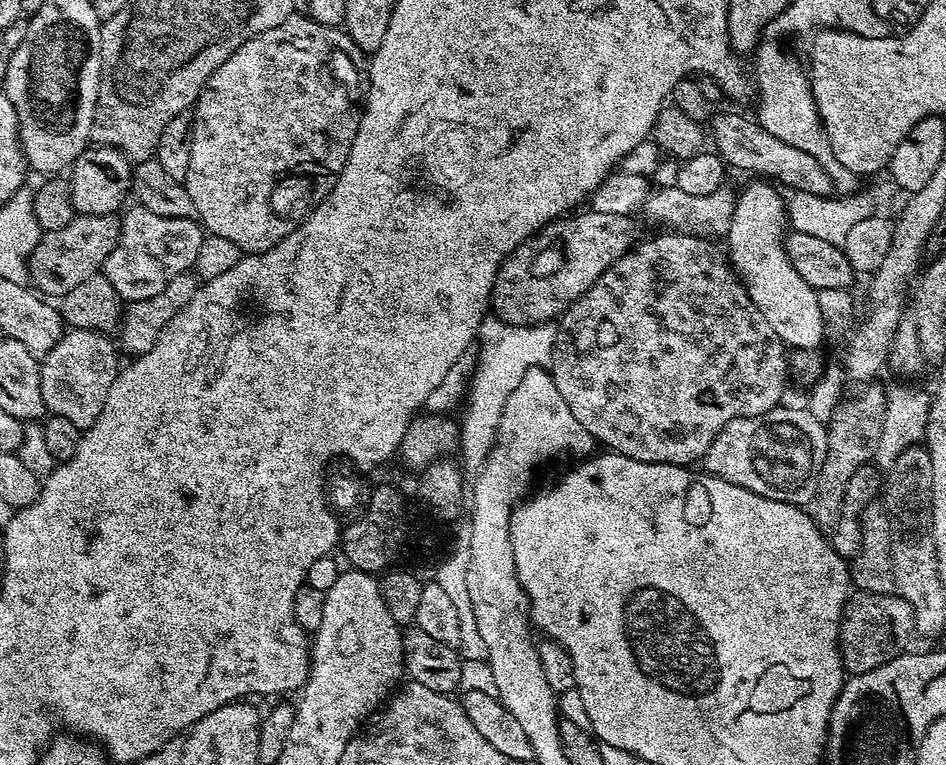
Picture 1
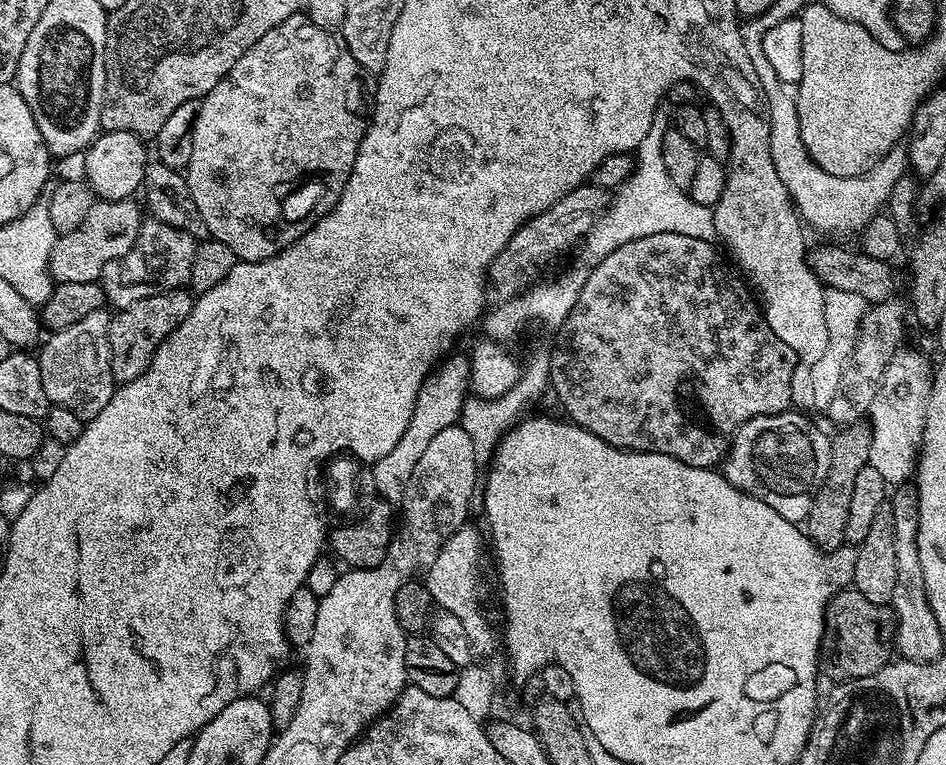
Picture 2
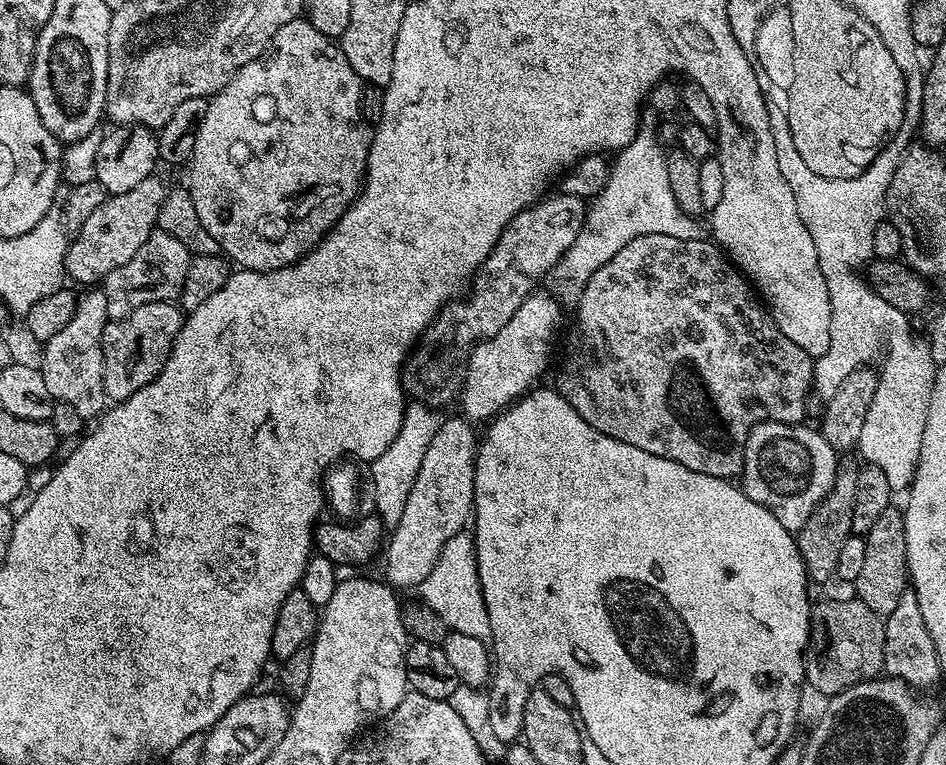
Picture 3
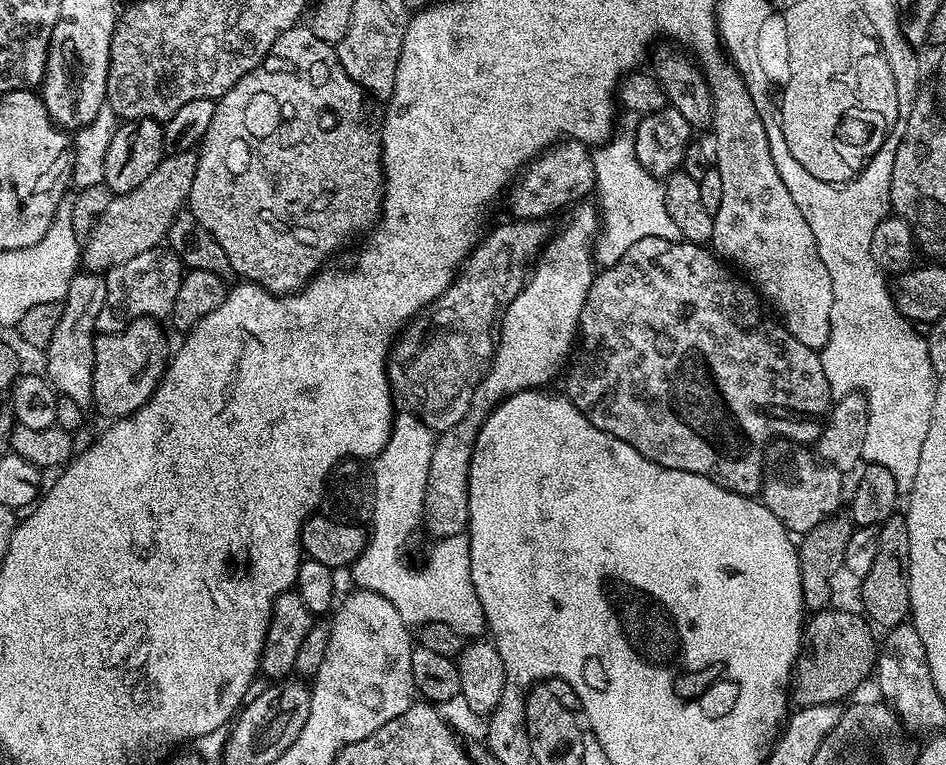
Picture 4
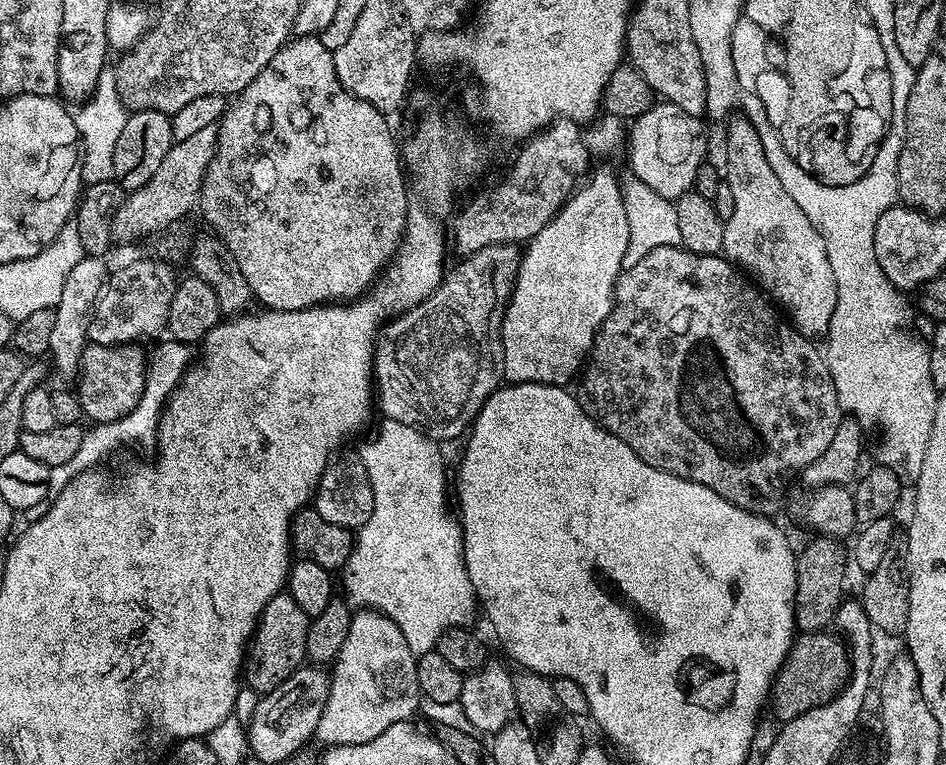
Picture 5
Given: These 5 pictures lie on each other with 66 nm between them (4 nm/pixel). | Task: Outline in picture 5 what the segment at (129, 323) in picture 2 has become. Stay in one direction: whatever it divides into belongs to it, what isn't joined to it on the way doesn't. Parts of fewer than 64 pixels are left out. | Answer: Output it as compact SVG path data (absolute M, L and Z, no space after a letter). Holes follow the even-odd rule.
M89 343L84 349L78 381L78 395L82 402L82 410L85 417L92 424L105 424L114 422L134 406L142 398L142 390L146 386L146 373L148 373L149 357L144 356L140 346L102 346L101 344Z

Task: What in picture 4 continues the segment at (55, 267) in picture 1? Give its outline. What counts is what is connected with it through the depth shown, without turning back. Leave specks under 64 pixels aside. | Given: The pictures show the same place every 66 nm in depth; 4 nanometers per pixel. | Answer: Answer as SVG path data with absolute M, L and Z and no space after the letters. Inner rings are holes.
M195 151L165 155L160 165L134 190L113 195L106 214L98 218L92 232L82 244L82 264L89 272L107 273L122 262L130 262L138 254L157 247L167 237L175 218L185 211L190 186L194 186L194 170L198 170Z

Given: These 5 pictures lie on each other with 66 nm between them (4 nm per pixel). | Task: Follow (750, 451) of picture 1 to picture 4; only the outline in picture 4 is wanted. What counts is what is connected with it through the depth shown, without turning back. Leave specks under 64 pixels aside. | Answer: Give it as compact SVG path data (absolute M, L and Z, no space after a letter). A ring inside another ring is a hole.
M792 446L789 449L772 465L769 463L765 467L758 496L784 523L789 533L803 534L814 530L823 520L841 511L840 495L844 492L845 477L839 468L831 468L829 464L821 462L815 451L804 446Z

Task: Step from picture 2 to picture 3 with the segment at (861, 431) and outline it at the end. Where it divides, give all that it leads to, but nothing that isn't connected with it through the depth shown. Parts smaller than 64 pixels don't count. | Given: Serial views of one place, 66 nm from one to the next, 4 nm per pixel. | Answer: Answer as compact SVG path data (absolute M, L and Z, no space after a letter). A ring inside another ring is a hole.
M844 458L839 461L834 486L830 486L826 498L822 498L822 502L818 502L814 514L810 514L810 518L806 518L806 522L794 536L796 548L804 559L804 568L807 570L809 581L813 585L830 579L832 575L834 577L837 575L842 546L846 546L848 539L854 535L852 531L854 494L858 491L860 468L855 459L853 459L854 461L848 459L852 458Z

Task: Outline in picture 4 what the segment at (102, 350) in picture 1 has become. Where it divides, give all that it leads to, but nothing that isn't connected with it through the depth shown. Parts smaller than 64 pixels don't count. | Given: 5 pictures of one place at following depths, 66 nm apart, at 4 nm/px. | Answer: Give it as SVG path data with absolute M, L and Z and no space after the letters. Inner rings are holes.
M77 271L70 282L70 290L62 301L60 321L46 349L48 372L46 379L60 396L70 398L82 406L91 405L94 390L94 342L97 338L96 319L104 311L106 282L99 272Z

